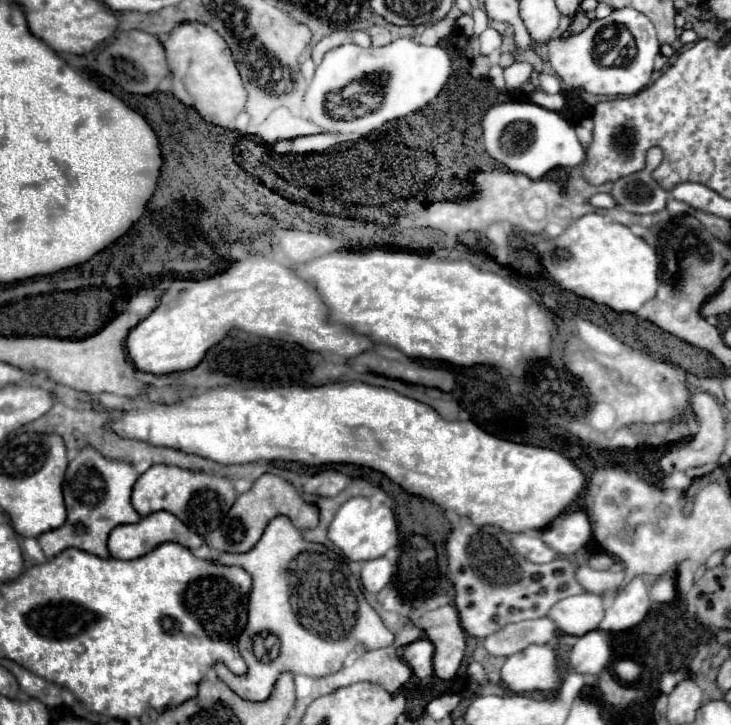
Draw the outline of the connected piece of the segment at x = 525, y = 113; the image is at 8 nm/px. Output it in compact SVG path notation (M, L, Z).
M529 101L499 103L491 107L485 113L481 127L485 151L509 171L523 173L529 179L541 179L553 167L575 167L585 159L585 151L575 135L573 125L567 123L559 113Z

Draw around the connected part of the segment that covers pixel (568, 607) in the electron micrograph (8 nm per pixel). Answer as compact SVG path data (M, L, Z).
M579 593L555 603L549 611L549 619L567 635L585 635L599 627L605 607L603 597L593 593Z

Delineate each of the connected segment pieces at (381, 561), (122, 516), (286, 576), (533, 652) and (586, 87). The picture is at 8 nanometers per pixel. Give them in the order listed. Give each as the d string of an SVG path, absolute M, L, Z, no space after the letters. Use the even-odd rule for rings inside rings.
M385 557L371 559L371 561L363 563L361 583L367 591L379 593L391 581L393 573L395 573L395 565L389 559L385 559Z
M89 445L79 449L77 457L69 463L63 483L67 521L59 529L39 535L39 545L43 547L47 559L53 559L67 547L77 547L97 557L109 557L107 537L111 529L123 523L137 523L141 519L131 505L131 489L137 477L139 473L127 461L107 459Z
M285 515L271 519L261 539L247 553L219 553L213 563L239 565L253 579L247 603L247 625L237 637L247 673L233 675L225 663L213 665L217 677L243 699L267 699L275 679L283 671L311 677L335 673L343 667L347 653L357 643L363 643L367 649L393 643L393 633L367 603L347 561L321 543L305 541L301 531Z
M531 645L507 657L501 667L501 683L513 693L537 689L549 695L561 683L553 649L547 645Z
M629 7L627 9L615 9L609 17L591 21L591 25L585 31L569 35L567 39L563 39L563 37L551 39L547 43L547 47L549 47L549 63L551 63L553 71L563 79L563 83L567 83L569 87L583 89L587 93L611 95L611 97L613 95L635 95L637 91L647 87L651 83L653 61L659 53L659 43L657 43L657 33L655 33L653 23L643 13L629 9ZM607 25L625 27L637 43L637 55L625 67L605 67L599 61L595 61L595 35L599 33L601 27L607 27Z

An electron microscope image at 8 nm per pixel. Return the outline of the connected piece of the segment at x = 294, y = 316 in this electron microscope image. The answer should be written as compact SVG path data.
M249 255L207 279L171 279L159 305L129 331L125 351L135 369L153 375L169 375L197 367L205 353L223 341L231 329L299 343L307 351L331 351L343 359L355 357L373 345L365 335L355 335L347 331L347 327L327 323L315 287L303 283L287 265L261 255Z

